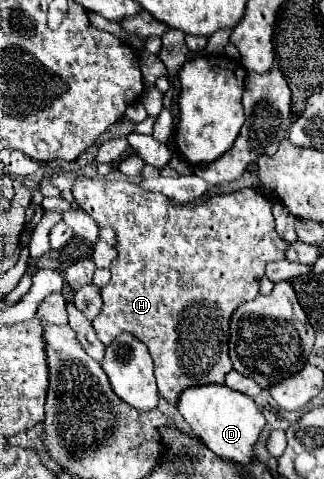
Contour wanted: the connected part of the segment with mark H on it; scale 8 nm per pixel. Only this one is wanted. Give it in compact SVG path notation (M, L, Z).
M76 176L74 184L72 184L72 194L76 198L76 202L86 208L86 212L100 224L106 228L112 228L116 232L116 252L118 258L110 264L110 272L112 278L110 282L100 290L104 306L100 310L100 314L92 320L92 326L100 338L102 344L110 344L120 332L132 332L138 340L142 340L148 350L150 356L154 360L154 376L158 382L158 392L170 402L176 404L178 402L178 394L188 388L188 386L198 386L198 384L222 384L224 376L232 370L232 362L228 358L228 336L230 336L230 316L236 312L236 308L248 300L254 300L260 294L260 278L264 278L266 272L266 264L276 262L276 260L284 260L286 258L286 250L290 246L290 242L286 242L274 228L274 218L272 218L272 202L258 190L254 188L242 188L238 192L232 194L224 194L224 196L212 196L200 204L186 204L186 206L176 206L174 202L170 202L166 196L158 194L158 192L148 192L144 188L140 188L138 184L122 178L122 180L106 180L106 178L90 178L90 176Z

